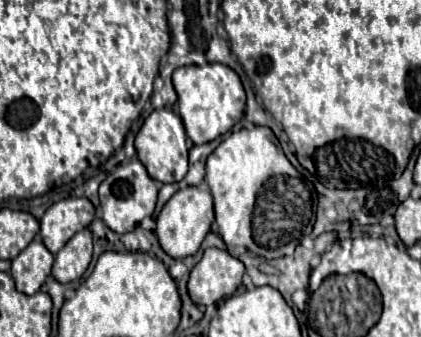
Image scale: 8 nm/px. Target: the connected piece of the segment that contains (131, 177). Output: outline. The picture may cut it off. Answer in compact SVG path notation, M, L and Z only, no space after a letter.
M127 160L127 162L119 164L111 174L107 174L107 178L99 186L103 222L113 232L119 232L119 234L135 230L135 226L145 216L153 216L155 202L157 202L157 192L159 190L155 186L155 182L151 180L151 176L147 176L147 170L143 168L143 164L139 164L139 160Z

